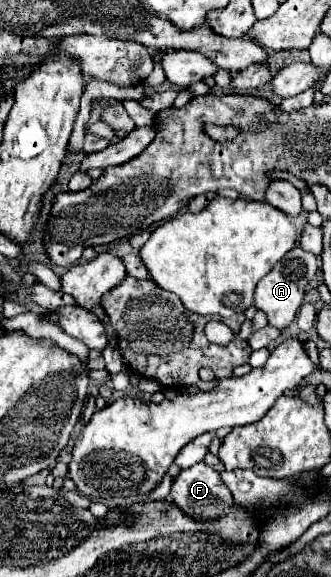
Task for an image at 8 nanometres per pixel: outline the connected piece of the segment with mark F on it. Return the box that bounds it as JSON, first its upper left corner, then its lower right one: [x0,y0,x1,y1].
[171,462,233,520]

